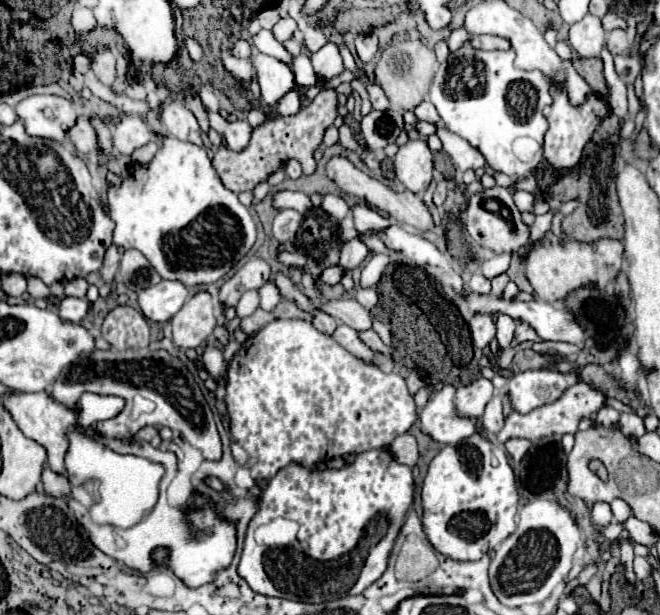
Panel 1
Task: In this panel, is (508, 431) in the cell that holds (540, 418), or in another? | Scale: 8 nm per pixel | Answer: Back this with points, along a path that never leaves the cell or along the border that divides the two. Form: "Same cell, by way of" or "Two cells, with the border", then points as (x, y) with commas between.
Same cell, by way of (524, 432)

